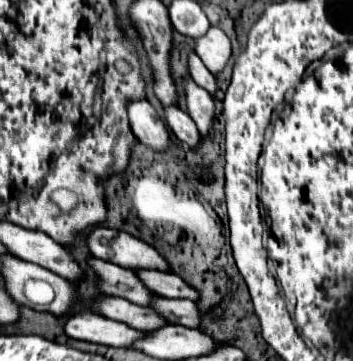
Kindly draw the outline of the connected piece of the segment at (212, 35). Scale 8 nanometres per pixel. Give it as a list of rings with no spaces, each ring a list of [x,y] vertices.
[[[209,27],[209,31],[195,39],[195,53],[203,59],[209,71],[215,75],[223,71],[225,63],[231,57],[231,43],[229,37],[219,27]]]

